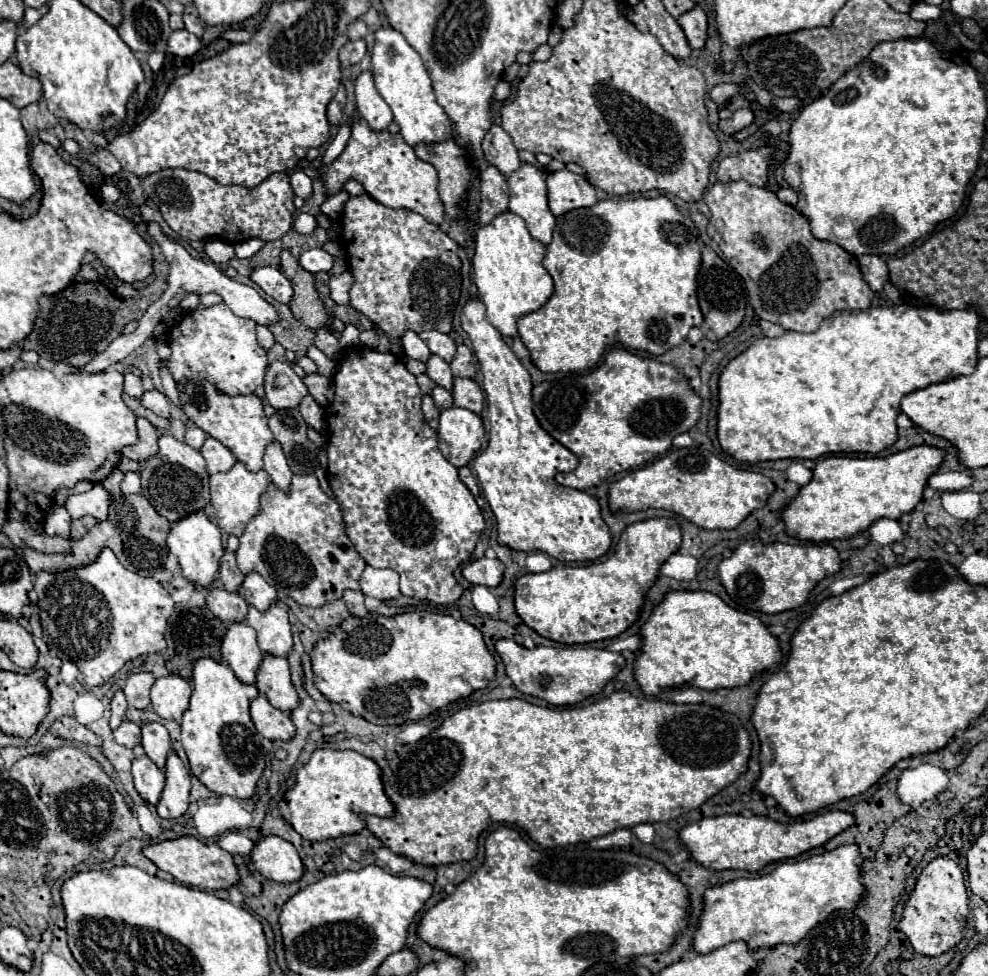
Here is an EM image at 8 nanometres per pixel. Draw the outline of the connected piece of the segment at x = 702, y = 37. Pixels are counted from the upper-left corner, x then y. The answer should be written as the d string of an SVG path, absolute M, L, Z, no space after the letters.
M696 6L692 12L686 12L684 16L678 18L678 24L682 26L688 42L692 48L702 48L706 42L706 30L708 30L708 20L706 14L700 6Z

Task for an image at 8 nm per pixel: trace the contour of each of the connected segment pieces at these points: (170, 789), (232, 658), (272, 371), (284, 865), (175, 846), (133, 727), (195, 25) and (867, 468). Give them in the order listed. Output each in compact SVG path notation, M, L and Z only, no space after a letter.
M170 752L166 762L166 786L156 806L160 818L180 818L188 810L190 774L182 760Z
M230 624L220 652L242 684L256 684L256 670L260 668L264 654L256 644L256 632L252 632L248 624Z
M274 362L268 366L264 384L266 402L276 410L296 408L300 400L308 394L308 388L304 386L302 378L296 376L296 372L284 362Z
M266 836L256 842L252 862L262 876L274 882L296 882L304 874L298 850L278 836Z
M182 836L176 840L166 840L144 848L146 858L150 858L160 870L172 874L178 882L200 890L230 890L240 882L238 866L230 852L224 852L218 844L202 844L194 836Z
M124 722L114 730L114 740L126 748L134 748L140 744L140 726L134 722Z
M184 14L184 24L186 24L186 30L188 30L188 32L192 32L192 34L198 36L198 38L202 38L202 34L204 34L204 24L202 24L200 18L190 16L190 14Z
M914 446L886 458L826 456L814 468L812 480L782 510L786 534L806 542L842 540L866 532L876 520L898 520L922 502L928 478L940 468L944 452L934 446Z

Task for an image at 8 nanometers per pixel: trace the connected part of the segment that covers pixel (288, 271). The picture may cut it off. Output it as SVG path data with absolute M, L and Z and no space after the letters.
M288 250L282 252L280 260L282 260L280 270L284 272L284 276L290 280L294 288L294 298L290 302L292 314L310 330L318 330L318 328L328 330L326 324L330 320L330 314L326 312L324 302L320 300L314 288L314 274L304 270Z

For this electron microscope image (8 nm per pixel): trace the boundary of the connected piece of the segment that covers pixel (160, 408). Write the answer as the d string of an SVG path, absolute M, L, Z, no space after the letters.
M158 390L144 392L142 404L144 404L148 410L152 410L154 414L158 414L158 416L164 416L164 418L170 416L170 406L172 406L172 404L170 404L170 400L168 400L162 392L158 392Z

